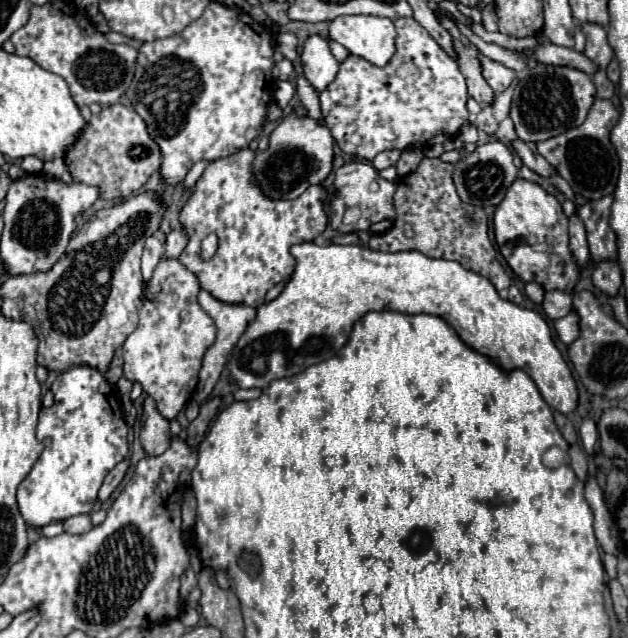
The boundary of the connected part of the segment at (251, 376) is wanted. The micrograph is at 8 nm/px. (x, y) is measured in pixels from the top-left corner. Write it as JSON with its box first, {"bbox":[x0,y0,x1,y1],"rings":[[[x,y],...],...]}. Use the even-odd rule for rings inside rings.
{"bbox":[227,242,577,414],"rings":[[[303,242],[303,244],[295,244],[291,248],[291,254],[295,256],[297,266],[289,284],[279,294],[279,298],[257,308],[255,322],[247,326],[245,334],[239,338],[237,346],[233,348],[229,356],[227,366],[239,388],[267,388],[267,384],[273,380],[295,376],[317,362],[329,360],[331,356],[335,356],[335,352],[343,348],[343,344],[349,340],[351,328],[367,312],[397,310],[401,314],[423,312],[423,314],[433,314],[433,316],[443,318],[447,324],[455,328],[455,332],[461,336],[465,344],[469,344],[473,350],[485,356],[491,356],[503,370],[523,368],[533,378],[541,396],[553,410],[561,414],[575,410],[577,406],[575,380],[561,352],[553,344],[551,330],[547,322],[543,320],[543,316],[535,310],[519,308],[517,304],[503,300],[487,278],[465,270],[459,262],[427,258],[415,250],[395,252],[395,254],[379,252],[367,246],[359,246],[359,244],[317,246],[315,242]]]}

